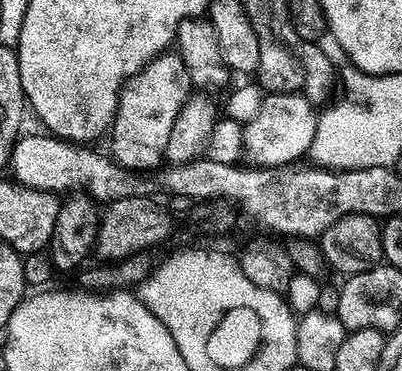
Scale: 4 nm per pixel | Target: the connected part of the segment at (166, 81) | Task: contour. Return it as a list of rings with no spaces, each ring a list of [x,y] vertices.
[[[164,51],[142,66],[140,72],[129,78],[121,86],[117,98],[117,113],[113,116],[111,134],[113,133],[113,151],[111,157],[123,168],[134,170],[155,170],[165,161],[167,139],[171,135],[171,126],[183,107],[185,100],[191,96],[191,82],[187,67],[177,51]]]

